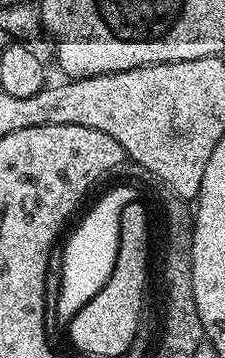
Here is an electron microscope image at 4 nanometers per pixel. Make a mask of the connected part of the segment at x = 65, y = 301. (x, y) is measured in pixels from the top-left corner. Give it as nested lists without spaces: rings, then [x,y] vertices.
[[[116,187],[108,191],[88,212],[84,220],[71,228],[72,236],[64,247],[64,264],[60,267],[60,292],[56,295],[56,319],[61,325],[71,323],[72,319],[106,285],[110,273],[114,269],[114,261],[118,253],[118,229],[122,209],[126,205],[137,202],[138,195],[132,187]]]

